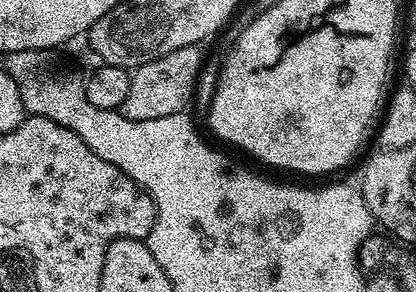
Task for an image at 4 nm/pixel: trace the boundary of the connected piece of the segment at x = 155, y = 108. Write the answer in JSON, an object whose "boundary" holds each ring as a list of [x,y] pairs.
{"boundary":[[[199,45],[178,48],[166,56],[158,56],[137,66],[131,71],[130,92],[120,106],[120,113],[130,120],[158,120],[158,116],[181,113],[196,90],[196,77],[199,76],[200,65],[204,62],[200,49]]]}

